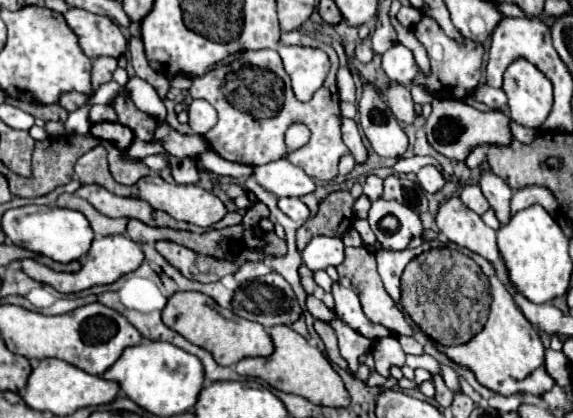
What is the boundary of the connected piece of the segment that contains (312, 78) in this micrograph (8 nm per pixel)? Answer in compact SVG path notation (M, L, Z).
M286 46L278 51L285 71L292 80L292 90L300 102L308 102L312 94L322 86L328 70L330 58L318 48Z

